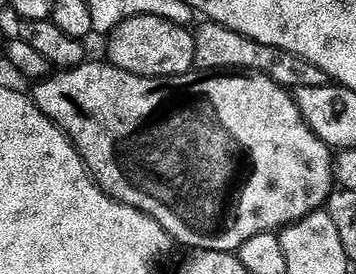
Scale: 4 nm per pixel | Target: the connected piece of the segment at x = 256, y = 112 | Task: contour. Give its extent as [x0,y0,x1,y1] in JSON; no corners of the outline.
[30,61,334,252]

